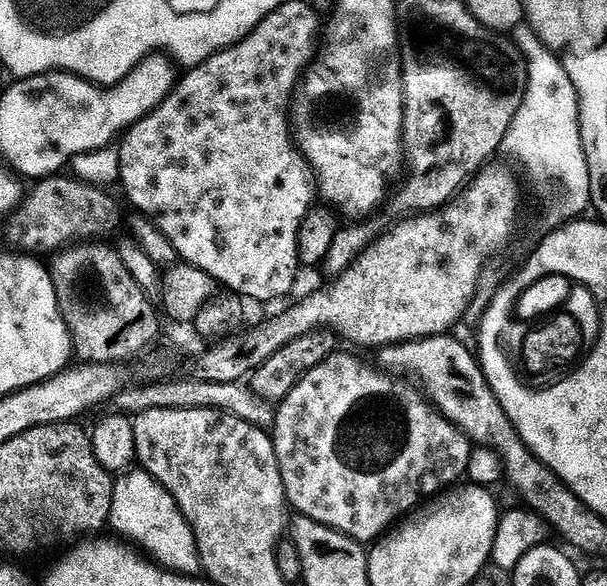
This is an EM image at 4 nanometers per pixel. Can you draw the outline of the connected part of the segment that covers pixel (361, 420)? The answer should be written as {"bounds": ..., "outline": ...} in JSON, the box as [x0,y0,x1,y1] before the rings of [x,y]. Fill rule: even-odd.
{"bounds":[274,352,474,544],"outline":[[[335,352],[329,355],[324,362],[306,371],[297,380],[293,390],[279,403],[274,427],[276,455],[282,468],[284,487],[288,492],[288,503],[299,517],[314,520],[326,528],[334,528],[353,538],[355,542],[372,544],[387,534],[401,519],[411,514],[425,500],[441,493],[445,488],[457,485],[466,475],[467,464],[470,462],[474,446],[458,427],[447,422],[419,393],[416,395],[410,390],[396,390],[395,384],[392,383],[395,381],[389,375],[374,368],[370,370],[368,367],[362,366],[358,359],[341,354]]]}

